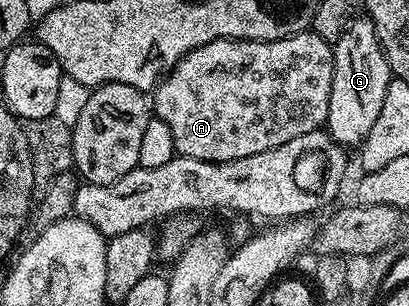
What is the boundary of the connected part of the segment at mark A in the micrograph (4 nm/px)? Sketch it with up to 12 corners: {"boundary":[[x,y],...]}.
{"boundary":[[214,40],[159,81],[178,155],[249,158],[326,125],[334,47]]}

